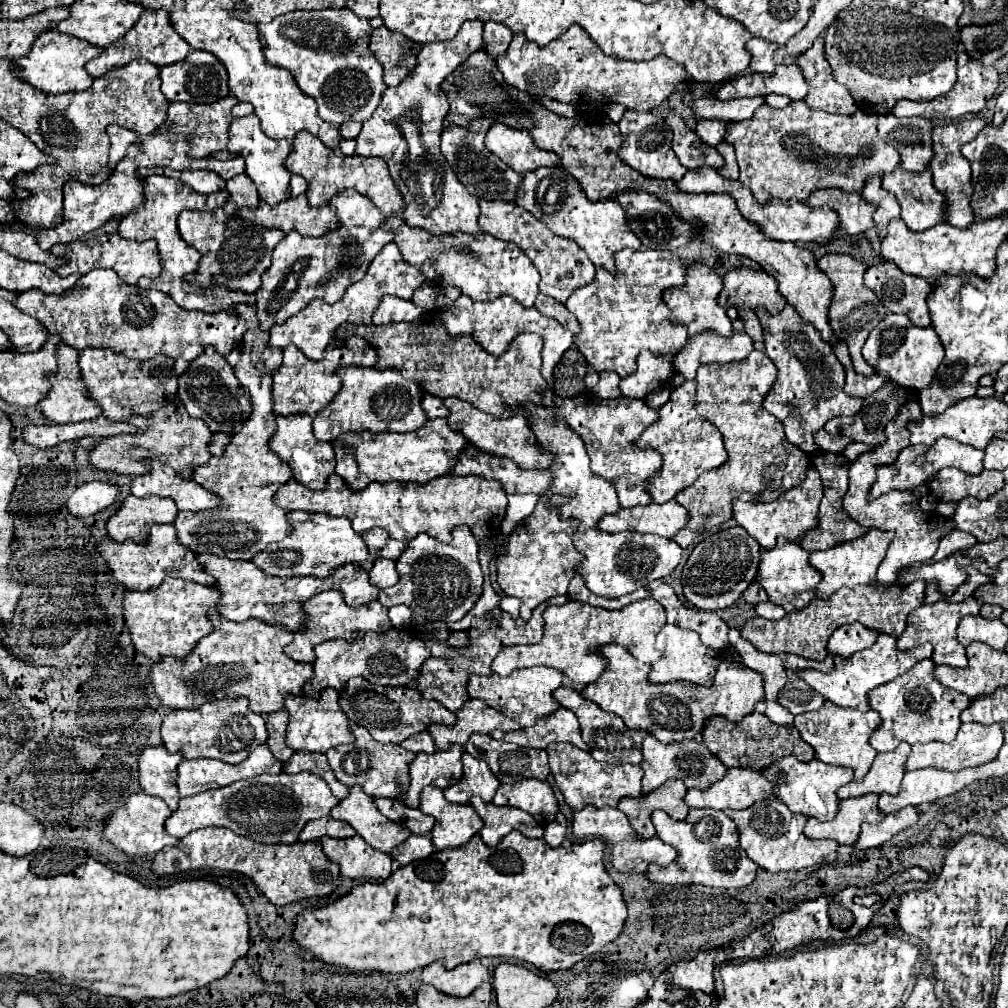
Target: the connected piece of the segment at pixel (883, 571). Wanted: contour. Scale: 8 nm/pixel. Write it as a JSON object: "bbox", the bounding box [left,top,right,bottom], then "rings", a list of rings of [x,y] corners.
{"bbox":[842,400,954,584],"rings":[[[910,400],[902,410],[900,416],[896,416],[896,420],[888,422],[886,426],[886,442],[872,448],[870,452],[860,454],[854,462],[850,462],[850,488],[844,496],[842,508],[856,518],[856,522],[864,524],[864,526],[874,526],[880,530],[888,530],[894,532],[898,540],[892,540],[886,558],[882,560],[880,568],[878,568],[878,582],[880,584],[894,584],[898,580],[898,572],[900,568],[914,564],[914,562],[924,562],[930,560],[938,548],[938,540],[944,532],[954,530],[952,518],[944,518],[938,514],[928,514],[922,512],[918,508],[918,500],[910,490],[907,491],[891,491],[890,494],[884,494],[880,498],[876,498],[874,502],[868,502],[868,490],[872,486],[872,480],[876,480],[876,466],[880,464],[890,464],[892,460],[896,460],[896,456],[900,454],[900,450],[904,450],[904,446],[910,446],[910,432],[906,430],[908,420],[920,420],[922,410],[918,406],[918,400]]]}

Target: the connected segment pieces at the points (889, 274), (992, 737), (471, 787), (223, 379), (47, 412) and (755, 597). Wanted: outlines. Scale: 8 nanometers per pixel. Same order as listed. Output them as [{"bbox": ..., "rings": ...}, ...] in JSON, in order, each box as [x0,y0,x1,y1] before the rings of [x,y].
[{"bbox":[864,262,932,326],"rings":[[[882,262],[864,272],[864,286],[868,286],[890,312],[906,314],[916,326],[930,326],[926,296],[932,286],[928,280],[906,276],[896,264]]]},{"bbox":[906,722,1002,772],"rings":[[[976,722],[962,724],[958,736],[950,744],[946,744],[946,742],[928,742],[928,744],[912,746],[912,752],[906,760],[906,770],[918,770],[918,768],[932,766],[932,768],[940,768],[940,770],[958,772],[962,768],[980,766],[980,764],[986,764],[988,760],[994,760],[1000,746],[1002,746],[1002,726],[1000,724],[992,724],[992,726],[984,726],[984,724],[976,724]]]},{"bbox":[444,752,500,804],"rings":[[[464,752],[462,762],[464,762],[464,776],[454,786],[444,788],[444,796],[456,804],[466,804],[470,802],[472,796],[480,796],[484,802],[490,802],[500,782],[496,780],[496,776],[492,776],[488,764],[484,760],[470,756],[468,752]]]},{"bbox":[178,358,250,432],"rings":[[[218,358],[214,362],[214,368],[210,368],[210,364],[192,362],[188,372],[180,376],[178,398],[182,400],[186,412],[192,418],[200,418],[212,432],[236,432],[250,416],[250,398],[240,396],[246,394],[246,390],[236,380],[234,370],[228,364],[224,368],[218,368]]]},{"bbox":[40,344,100,424],"rings":[[[60,344],[56,350],[56,360],[58,360],[56,372],[50,372],[46,376],[46,380],[50,382],[52,388],[40,400],[44,418],[50,424],[70,424],[70,422],[84,422],[84,420],[92,420],[92,418],[100,416],[100,406],[92,404],[92,400],[88,400],[84,396],[84,384],[80,384],[80,372],[78,372],[78,352],[74,348],[70,348],[68,344]]]},{"bbox":[744,582,768,604],"rings":[[[754,582],[754,584],[750,584],[750,586],[746,588],[746,592],[744,592],[744,600],[746,600],[748,604],[758,604],[758,602],[766,602],[768,596],[766,596],[766,592]]]}]

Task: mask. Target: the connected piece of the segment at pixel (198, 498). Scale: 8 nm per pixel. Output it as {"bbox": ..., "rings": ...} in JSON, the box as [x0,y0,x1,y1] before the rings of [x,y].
{"bbox":[130,460,218,512],"rings":[[[152,460],[148,462],[148,466],[150,472],[132,478],[130,490],[134,496],[146,496],[146,494],[166,496],[176,502],[178,510],[192,510],[192,512],[218,508],[216,494],[200,488],[192,480],[176,476],[176,472],[166,464]]]}

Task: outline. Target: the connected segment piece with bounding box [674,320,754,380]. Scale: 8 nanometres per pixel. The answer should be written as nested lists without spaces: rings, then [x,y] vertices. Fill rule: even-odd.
[[[740,320],[732,322],[732,336],[718,336],[714,330],[704,330],[688,338],[684,348],[676,354],[674,368],[686,378],[692,380],[696,376],[700,364],[710,362],[732,362],[742,360],[752,352],[752,340],[744,332],[744,324]]]

